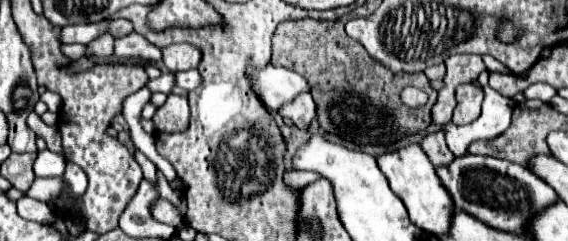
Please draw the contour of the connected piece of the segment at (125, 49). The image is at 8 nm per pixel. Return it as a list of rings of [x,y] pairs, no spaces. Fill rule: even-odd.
[[[130,33],[128,37],[120,37],[114,41],[114,55],[116,57],[144,57],[152,61],[160,61],[162,53],[158,47],[148,43],[142,35]]]

